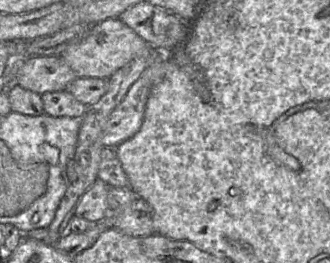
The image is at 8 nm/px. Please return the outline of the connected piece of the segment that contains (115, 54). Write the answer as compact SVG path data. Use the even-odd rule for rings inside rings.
M110 18L95 24L85 38L69 45L59 56L78 77L108 79L134 58L151 59L151 52L154 52L154 48L133 29L118 18Z

